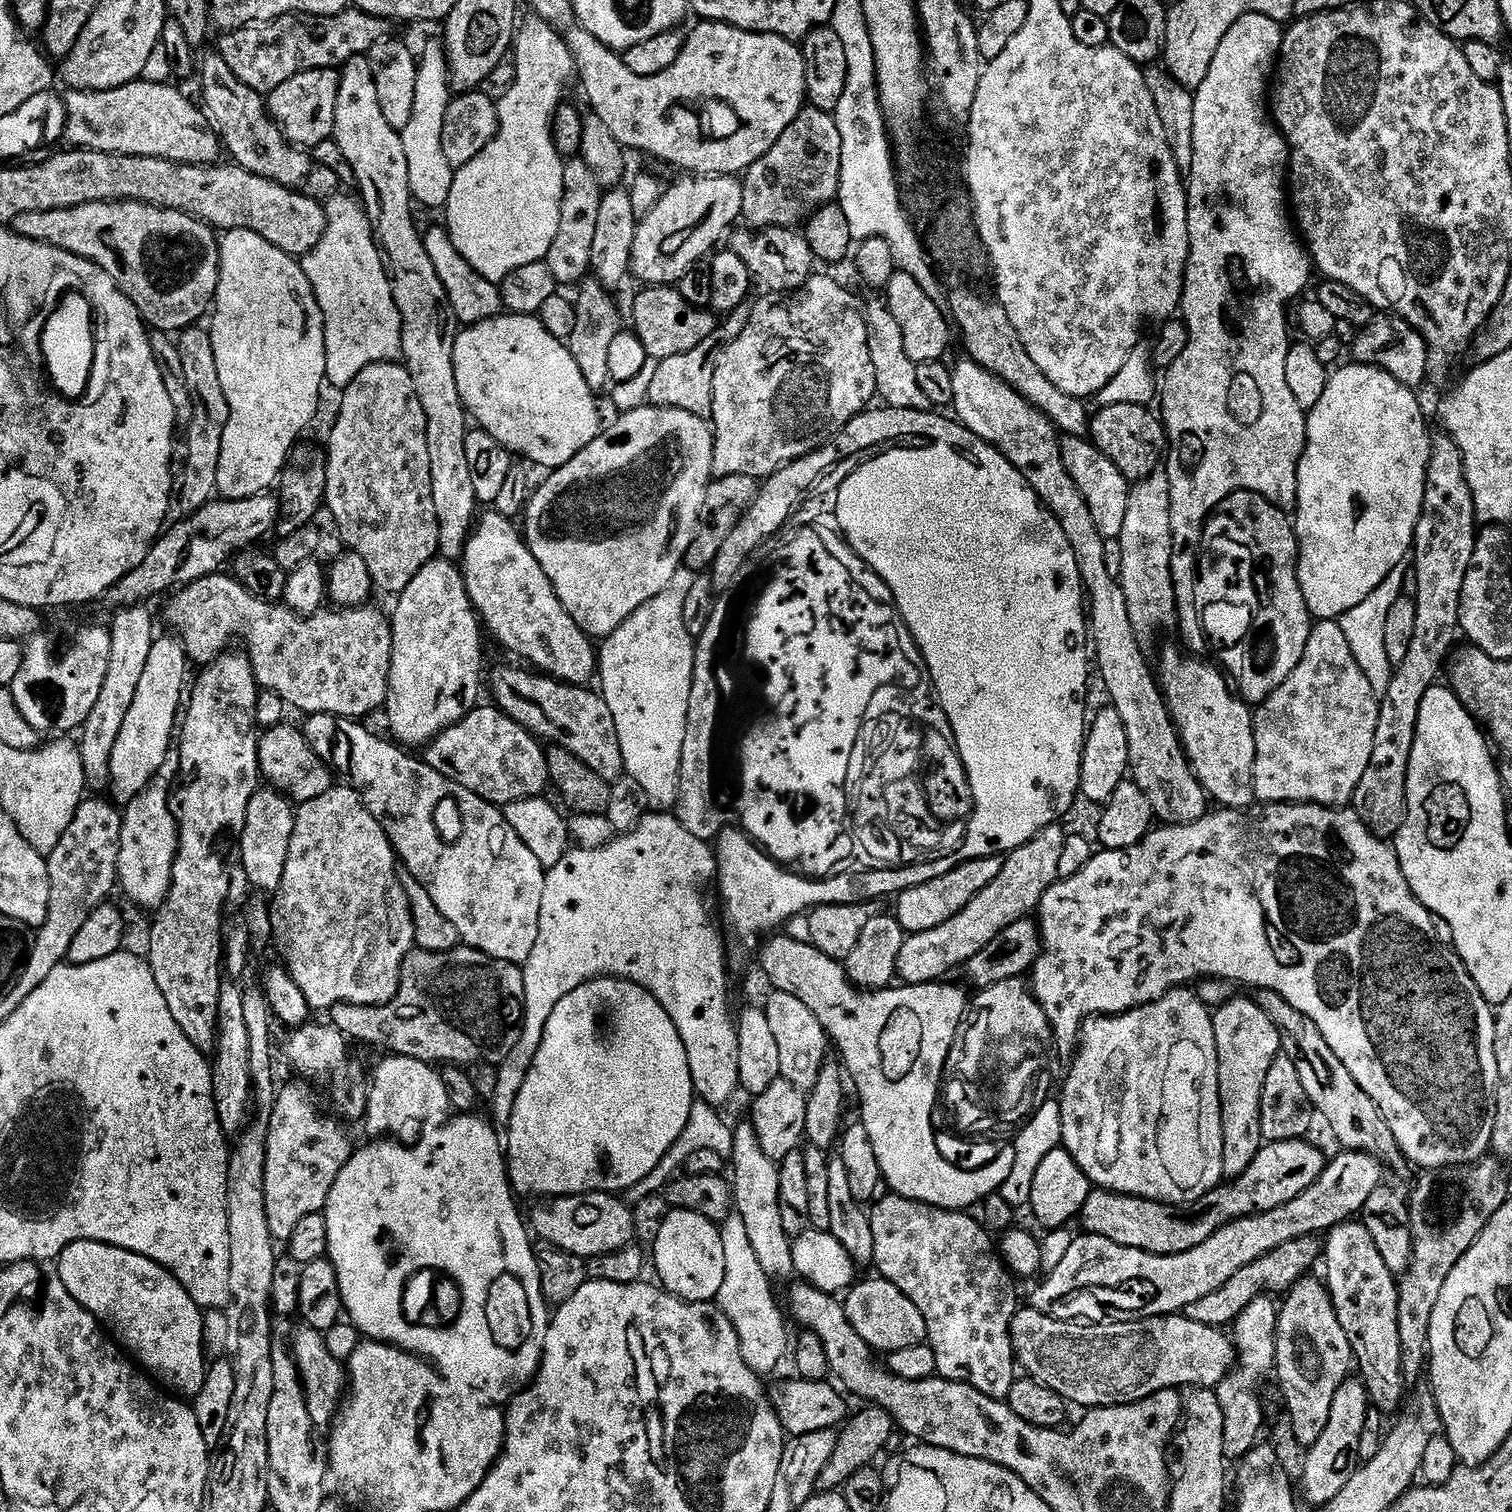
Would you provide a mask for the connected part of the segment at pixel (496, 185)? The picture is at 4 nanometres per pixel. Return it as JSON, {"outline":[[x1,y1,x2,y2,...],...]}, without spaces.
{"outline":[[531,18,519,25,518,31,514,37,514,56,516,52,516,73,512,76,512,85,504,92,504,97,499,97,496,109,498,110,498,130,496,137,486,146,486,150,482,150,482,154,478,154,478,158,474,158,470,162,466,162,466,166,455,169,453,185,450,189,450,196,446,207,447,214,452,215,452,221,446,224,448,236,454,242,455,248,460,254,484,278,488,281,500,283,509,276,514,270,521,269,522,266,541,263,547,259,550,246,554,246,554,234,558,234,558,222,562,214,562,198,564,197,564,165,565,161,558,154,556,143,552,137,552,115,565,103,566,96,564,91,568,88,568,83,573,83,576,76,576,64,572,61,572,55,568,49,568,44,564,41,563,35,551,28,545,20,539,18]]}

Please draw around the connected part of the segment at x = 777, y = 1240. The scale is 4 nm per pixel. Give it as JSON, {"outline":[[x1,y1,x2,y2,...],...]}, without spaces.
{"outline":[[752,1123,736,1124,733,1138,730,1183,735,1213,742,1216,747,1235,754,1246,754,1255,758,1257,762,1270,766,1270,769,1280,779,1282,779,1280,789,1279,788,1281,791,1281,794,1276,793,1237,788,1236,782,1226,782,1210,778,1202,780,1170,777,1161,766,1158,766,1150,758,1146,758,1134]]}

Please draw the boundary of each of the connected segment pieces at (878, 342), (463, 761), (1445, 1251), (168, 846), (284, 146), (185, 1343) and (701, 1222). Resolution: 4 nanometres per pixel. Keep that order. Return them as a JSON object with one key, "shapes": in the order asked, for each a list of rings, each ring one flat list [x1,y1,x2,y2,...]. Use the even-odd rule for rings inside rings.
{"shapes":[[[883,299,872,300,866,304,868,321,868,345,870,358,874,362,874,378,879,399,889,408,902,410,929,411,930,405,926,394,918,386,917,364,906,354,906,346,902,346,902,326,894,322,894,314,888,309]],[[477,706,471,712,466,713,454,726,450,726,435,740,431,740,423,749,422,759,425,764,438,770,438,774,458,782,458,786,466,786,466,790,470,790,478,798,497,806,503,806,531,796,544,796,549,791,548,758,545,749,543,747,540,749,540,747,542,744,537,737,527,732,522,725,514,722,499,708]],[[1489,1154,1475,1164,1461,1164,1459,1168,1437,1168,1423,1173,1424,1177,1412,1188,1412,1196,1408,1200,1408,1213,1412,1227,1412,1261,1408,1269,1399,1277,1398,1287,1398,1334,1402,1334,1402,1366,1405,1381,1412,1382,1426,1372,1428,1359,1428,1335,1430,1334,1430,1314,1434,1314,1434,1306,1438,1302,1438,1294,1442,1294,1442,1286,1446,1286,1446,1278,1450,1278,1450,1270,1470,1250,1470,1246,1480,1237,1480,1231,1490,1222,1490,1218,1506,1201,1510,1199,1508,1192,1508,1172,1505,1161]],[[154,778,142,794,135,796,123,809,121,848,118,850,118,888,140,908,161,908,172,885,174,862,180,851,180,829,172,813,170,784]],[[219,51,207,52,203,53,203,55,205,54,204,60,202,56,202,61,198,66,198,74,199,72,201,74,200,90,204,94,202,104,213,125,218,129,218,135,227,155,229,152,233,156,229,157,239,167,250,170,250,174,258,174,258,178,270,178,270,182,278,182,287,188,299,189,306,183,313,170,314,161,311,155,284,137,283,130,277,126,276,121,268,112,267,99,261,93,250,90,250,86,246,86,246,82,238,82,238,78,234,78,234,70,230,70,230,66,226,66,226,62,220,57]],[[79,1240,66,1246,66,1250,62,1250,58,1257,59,1264,58,1278,64,1283,66,1290,70,1290,78,1303,123,1345,127,1355,145,1373,151,1374,165,1389,181,1397,195,1398,199,1394,207,1380,209,1369,202,1338,204,1312,180,1285,178,1278,174,1278,162,1265,155,1264,142,1254,134,1254,130,1250,93,1240]],[[672,1208,669,1213,652,1240,652,1252,650,1248,650,1260,656,1263,659,1283,664,1291,689,1304,715,1301,722,1290,722,1278,726,1278,726,1258,719,1227,702,1214,685,1208]]]}

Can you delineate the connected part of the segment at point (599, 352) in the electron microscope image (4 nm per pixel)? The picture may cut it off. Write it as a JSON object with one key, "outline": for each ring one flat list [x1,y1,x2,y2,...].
{"outline":[[595,278,581,280,578,291,580,293,574,296,574,334,570,334,566,343,574,362,578,362,578,370,582,370,582,378,586,378,593,392,600,394,603,393,604,384,607,385,610,381,610,346,622,331,619,307,616,305,617,297]]}

